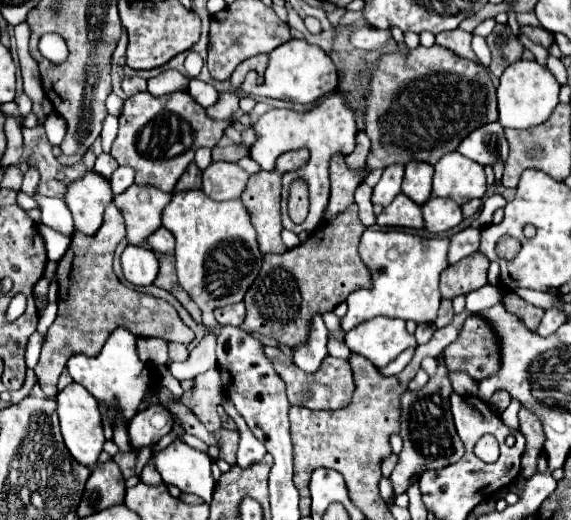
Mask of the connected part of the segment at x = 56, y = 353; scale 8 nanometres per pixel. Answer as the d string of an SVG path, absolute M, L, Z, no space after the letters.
M109 204L97 234L87 236L87 234L79 234L77 230L73 234L69 250L59 260L57 266L57 282L61 296L59 310L53 326L45 336L41 358L35 366L39 386L43 388L47 398L55 398L57 380L61 370L65 368L65 362L77 352L97 354L103 348L107 336L117 326L127 326L135 336L157 336L181 344L189 344L193 340L193 332L181 322L181 318L177 316L171 304L167 306L165 300L131 290L119 282L119 278L111 268L111 262L113 262L115 246L123 238L125 238L123 216L113 204Z

